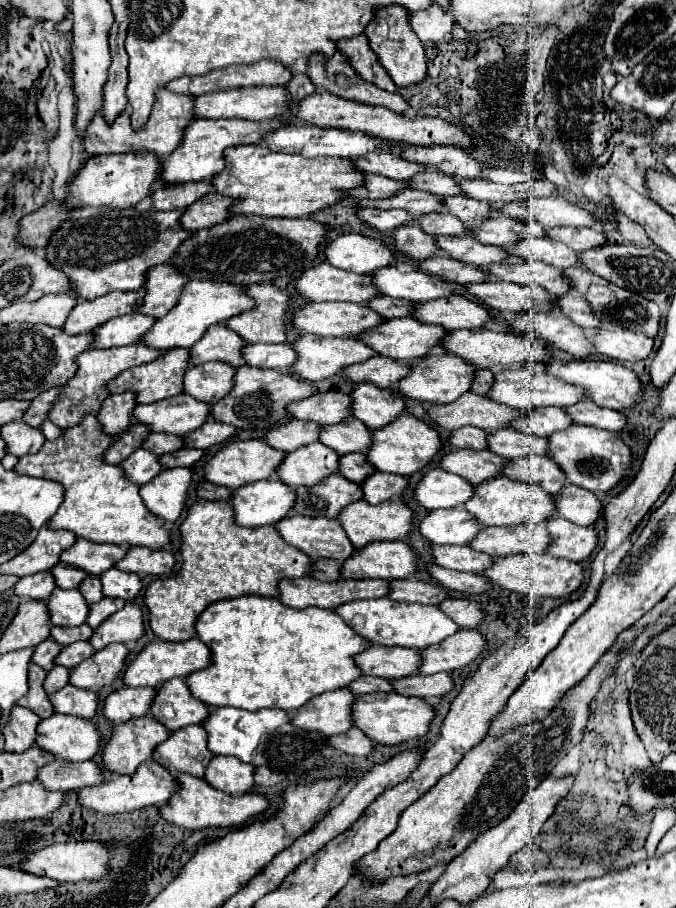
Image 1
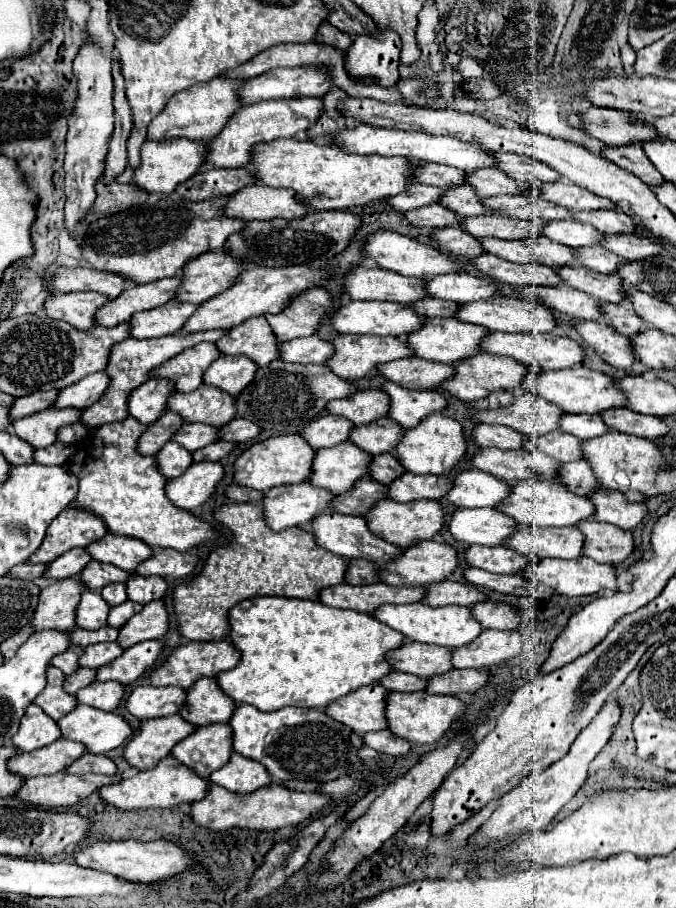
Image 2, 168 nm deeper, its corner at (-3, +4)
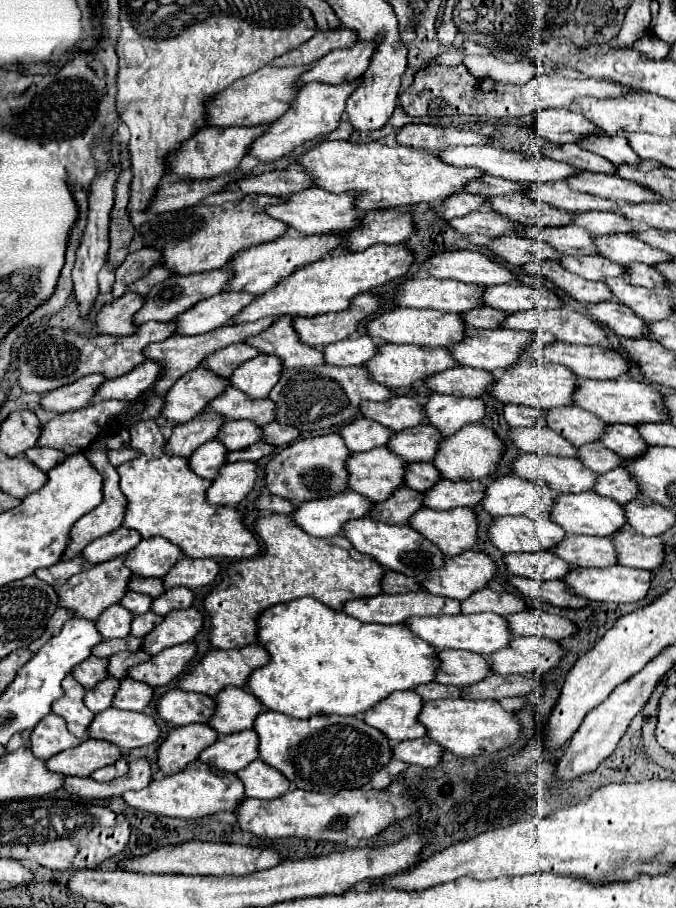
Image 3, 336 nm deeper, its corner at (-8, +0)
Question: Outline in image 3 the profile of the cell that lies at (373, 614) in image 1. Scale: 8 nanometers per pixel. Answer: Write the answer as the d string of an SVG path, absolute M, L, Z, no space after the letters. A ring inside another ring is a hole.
M478 613L478 615L440 615L440 617L412 617L408 619L408 627L428 641L432 647L444 649L464 649L480 655L492 655L512 641L512 631L508 627L506 617L496 613Z

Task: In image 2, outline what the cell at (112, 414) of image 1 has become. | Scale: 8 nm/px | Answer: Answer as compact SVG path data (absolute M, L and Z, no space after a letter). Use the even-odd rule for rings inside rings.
M149 379L129 393L127 411L131 417L137 417L137 421L143 421L145 425L149 425L163 413L165 401L171 393L173 393L173 387L169 381Z

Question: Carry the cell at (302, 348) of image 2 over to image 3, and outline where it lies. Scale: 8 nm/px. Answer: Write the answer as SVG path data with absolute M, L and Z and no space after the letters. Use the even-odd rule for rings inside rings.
M370 335L358 339L344 339L324 347L324 357L328 365L364 365L378 353L380 345Z

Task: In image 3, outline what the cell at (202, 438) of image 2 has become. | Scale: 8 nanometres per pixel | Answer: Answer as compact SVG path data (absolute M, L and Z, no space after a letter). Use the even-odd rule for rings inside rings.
M226 421L226 425L218 435L218 441L222 441L228 451L236 451L262 441L260 433L262 427L252 421Z

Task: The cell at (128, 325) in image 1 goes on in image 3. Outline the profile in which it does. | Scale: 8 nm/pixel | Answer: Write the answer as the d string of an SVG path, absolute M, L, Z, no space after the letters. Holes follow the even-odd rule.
M220 293L218 297L208 297L174 319L180 327L178 335L198 335L224 327L256 297L252 293Z

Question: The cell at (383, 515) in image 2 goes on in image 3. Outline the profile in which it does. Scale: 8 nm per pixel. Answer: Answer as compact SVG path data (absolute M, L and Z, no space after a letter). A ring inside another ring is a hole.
M424 507L412 515L410 527L436 543L446 557L470 551L478 543L478 515L470 507L456 507L448 511Z

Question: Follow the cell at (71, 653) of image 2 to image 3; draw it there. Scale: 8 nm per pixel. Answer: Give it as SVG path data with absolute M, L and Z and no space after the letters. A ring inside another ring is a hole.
M90 657L86 659L82 665L78 665L72 671L72 677L84 685L86 689L92 689L94 685L98 685L100 681L104 681L108 677L108 659L100 659L100 657Z

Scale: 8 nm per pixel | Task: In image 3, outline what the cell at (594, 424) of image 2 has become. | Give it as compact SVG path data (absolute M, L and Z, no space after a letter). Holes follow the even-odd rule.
M608 425L608 431L602 435L600 443L614 453L618 453L622 459L632 461L634 457L640 457L640 453L648 451L648 443L640 437L638 429L632 425Z

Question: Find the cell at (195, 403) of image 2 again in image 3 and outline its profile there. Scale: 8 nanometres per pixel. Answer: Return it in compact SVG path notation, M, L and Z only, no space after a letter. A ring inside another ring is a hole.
M228 387L220 397L216 397L210 403L210 409L228 419L250 419L260 427L276 419L276 405L272 405L272 401L252 399L236 387Z

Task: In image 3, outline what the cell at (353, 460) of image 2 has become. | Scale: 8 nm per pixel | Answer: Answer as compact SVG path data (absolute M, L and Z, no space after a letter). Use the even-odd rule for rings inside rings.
M388 447L372 449L366 453L354 453L348 459L350 489L366 495L370 501L386 501L392 493L404 485L406 465L400 455Z

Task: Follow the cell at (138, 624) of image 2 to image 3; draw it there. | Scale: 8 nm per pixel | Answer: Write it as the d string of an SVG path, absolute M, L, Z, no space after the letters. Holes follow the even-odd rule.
M190 607L190 609L174 611L166 615L164 621L144 637L142 649L150 655L156 655L162 649L192 641L202 627L204 627L204 615L198 609Z

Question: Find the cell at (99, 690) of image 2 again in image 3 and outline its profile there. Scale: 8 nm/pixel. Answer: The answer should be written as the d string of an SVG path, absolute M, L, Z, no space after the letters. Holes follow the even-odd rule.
M126 677L114 697L114 707L128 711L144 711L154 697L154 687Z

